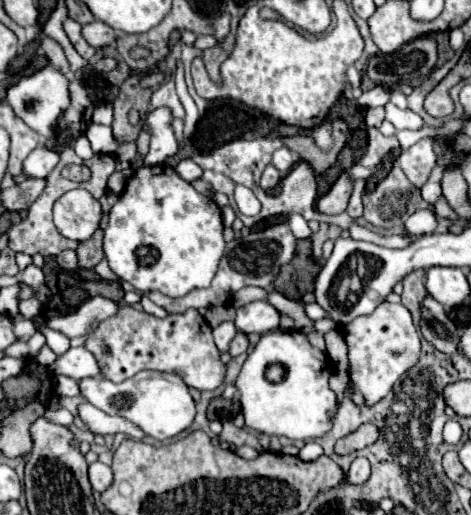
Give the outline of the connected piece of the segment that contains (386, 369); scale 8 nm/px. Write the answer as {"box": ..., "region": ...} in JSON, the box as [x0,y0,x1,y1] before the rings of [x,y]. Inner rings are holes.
{"box":[340,302,420,406],"region":[[[382,302],[372,314],[358,316],[340,326],[344,342],[348,346],[350,382],[356,392],[364,396],[366,406],[380,402],[392,388],[392,384],[408,372],[410,364],[416,364],[420,354],[420,338],[412,322],[412,314],[402,304]]]}

